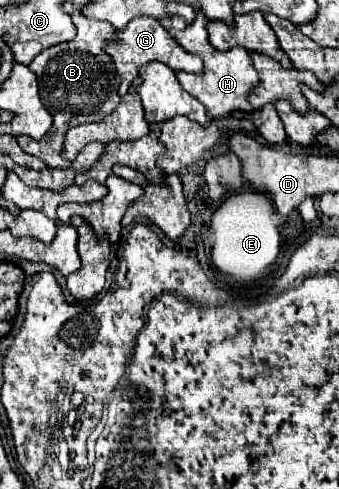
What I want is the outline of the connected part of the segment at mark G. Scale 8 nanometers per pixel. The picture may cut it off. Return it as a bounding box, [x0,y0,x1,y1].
[106,18,204,96]

